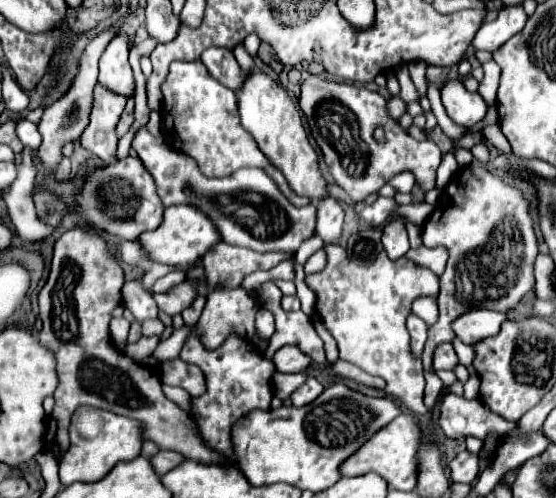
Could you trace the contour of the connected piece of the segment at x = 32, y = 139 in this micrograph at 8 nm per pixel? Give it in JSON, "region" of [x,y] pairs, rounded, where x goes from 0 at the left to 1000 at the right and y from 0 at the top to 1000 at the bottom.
{"region":[[[32,237],[29,241],[29,269],[36,277],[36,285],[58,301],[65,301],[68,285],[72,285],[72,269],[65,261],[65,249],[47,241],[47,237]]]}

